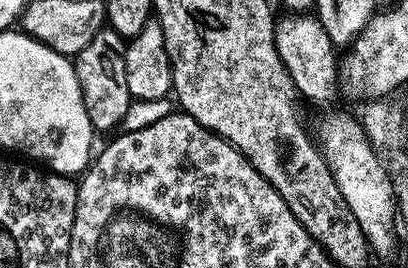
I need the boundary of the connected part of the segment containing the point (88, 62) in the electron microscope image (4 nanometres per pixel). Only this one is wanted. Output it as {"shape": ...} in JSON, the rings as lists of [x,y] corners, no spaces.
{"shape":[[[104,27],[73,58],[74,70],[82,88],[82,102],[88,111],[95,130],[121,126],[131,103],[131,95],[126,82],[126,55],[122,48],[124,38],[115,29]]]}

